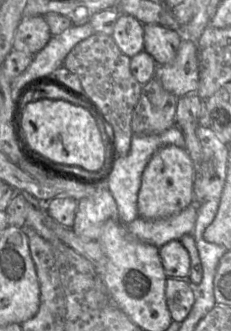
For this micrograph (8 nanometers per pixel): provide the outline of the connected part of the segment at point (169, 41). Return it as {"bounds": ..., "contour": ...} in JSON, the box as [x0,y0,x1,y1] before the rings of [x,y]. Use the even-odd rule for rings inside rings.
{"bounds":[144,24,183,66],"contour":[[[159,24],[144,25],[144,50],[155,60],[157,66],[171,63],[183,40],[181,31]]]}

